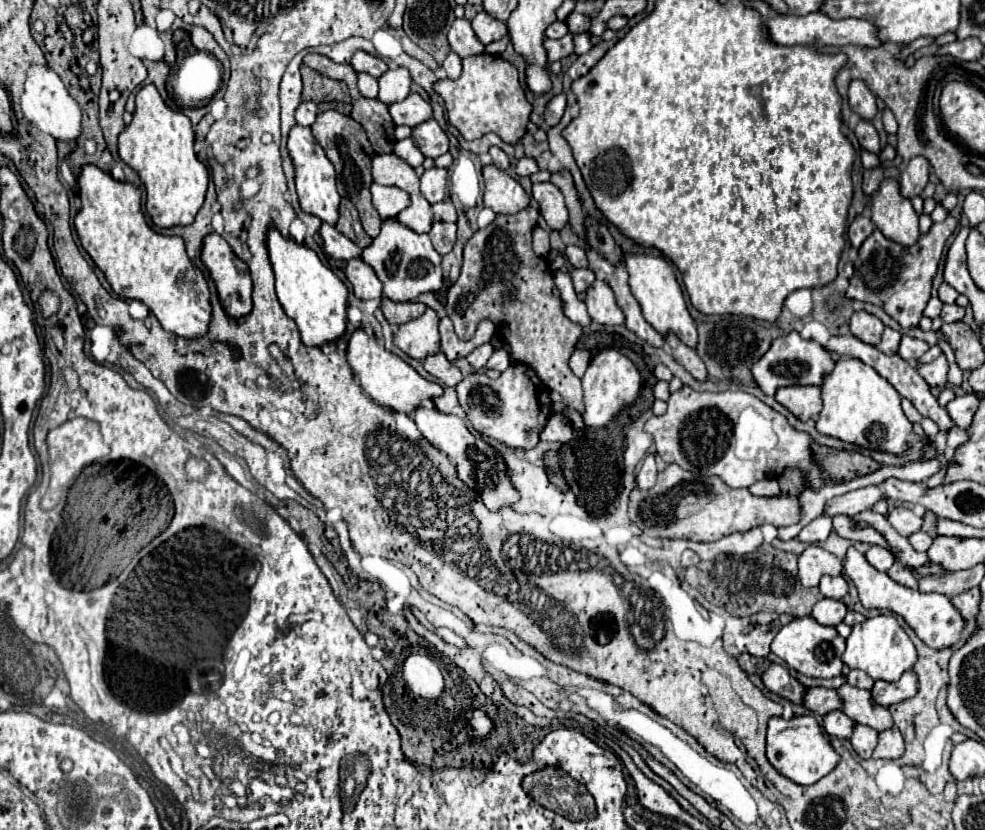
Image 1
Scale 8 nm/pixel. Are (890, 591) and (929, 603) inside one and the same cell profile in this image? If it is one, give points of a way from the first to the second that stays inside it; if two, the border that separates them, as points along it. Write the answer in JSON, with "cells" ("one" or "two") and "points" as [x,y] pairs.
{"cells":"one","points":[[925,601]]}

